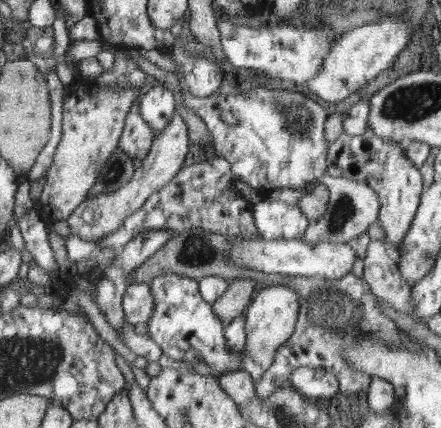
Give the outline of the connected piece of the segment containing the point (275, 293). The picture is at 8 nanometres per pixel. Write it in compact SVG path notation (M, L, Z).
M260 285L259 290L252 298L252 303L245 311L246 342L244 347L244 360L242 368L254 380L254 384L262 379L262 376L272 366L273 360L289 338L296 331L297 320L301 313L301 301L299 294L292 288L283 285Z

